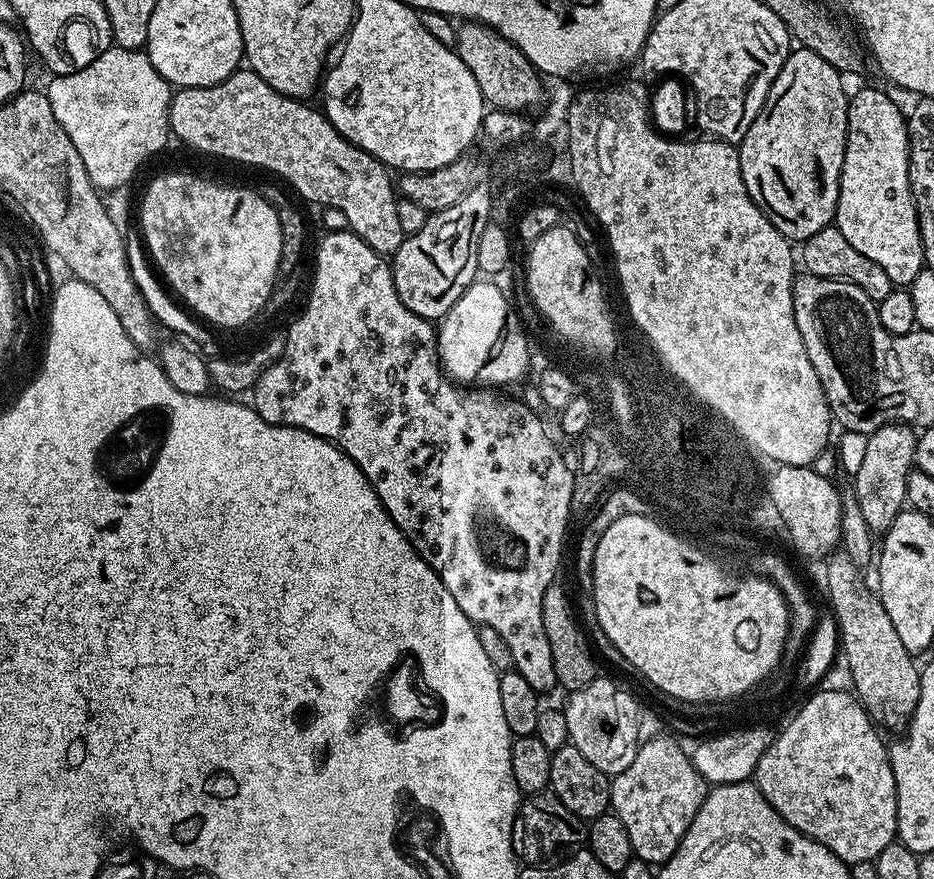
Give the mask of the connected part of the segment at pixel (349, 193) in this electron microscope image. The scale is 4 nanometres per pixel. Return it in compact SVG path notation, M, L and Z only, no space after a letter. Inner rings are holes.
M237 70L221 84L179 89L173 95L169 106L169 122L171 135L182 143L189 144L200 152L221 156L224 160L237 160L240 164L265 168L266 171L281 176L302 199L309 200L312 204L320 204L319 206L324 208L342 210L342 214L346 214L350 231L381 256L391 258L402 246L406 237L398 223L398 192L394 187L394 180L388 177L391 175L384 163L342 138L342 134L334 130L334 126L319 107L311 108L303 99L274 90L274 86L258 78L256 72Z

